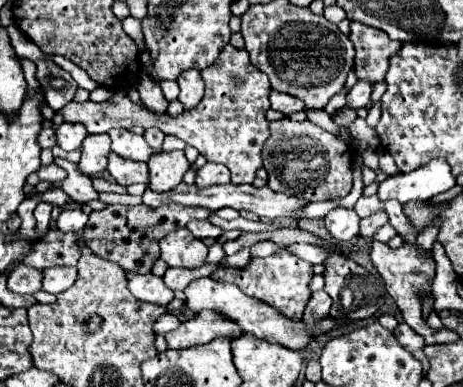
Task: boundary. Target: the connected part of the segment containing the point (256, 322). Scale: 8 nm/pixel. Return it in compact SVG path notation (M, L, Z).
M199 277L199 279L193 279L187 287L185 287L185 303L187 307L193 311L193 313L199 313L203 309L213 309L217 313L221 313L223 317L227 317L229 321L233 321L235 325L239 325L245 333L253 333L261 339L269 339L271 343L283 343L285 347L289 349L303 349L315 335L309 335L309 331L305 331L305 325L303 323L293 323L285 317L279 315L279 311L275 311L273 307L253 299L253 297L247 297L237 285L233 283L219 283L219 281L213 281L211 277Z

